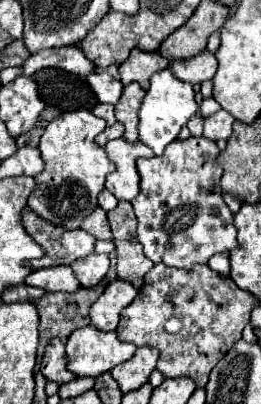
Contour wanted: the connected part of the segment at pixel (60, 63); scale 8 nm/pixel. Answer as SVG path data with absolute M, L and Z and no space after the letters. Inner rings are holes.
M54 47L54 49L32 53L22 63L22 75L34 75L36 71L46 67L56 67L56 69L76 73L82 77L96 69L94 63L90 63L78 47Z

